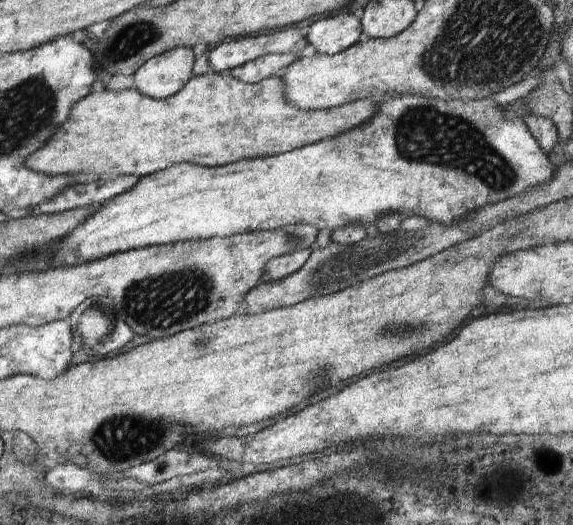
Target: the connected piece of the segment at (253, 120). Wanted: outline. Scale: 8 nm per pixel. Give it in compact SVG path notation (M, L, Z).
M202 74L194 76L174 97L152 99L136 88L117 91L99 88L82 101L72 105L68 121L46 141L40 151L26 157L24 165L36 173L56 177L80 175L88 169L90 179L104 175L132 175L144 177L178 163L200 163L206 167L224 167L238 159L262 159L288 153L340 133L364 125L378 113L378 104L370 99L360 99L327 110L304 110L292 107L284 95L284 81L280 76L264 78L249 84L229 74Z

